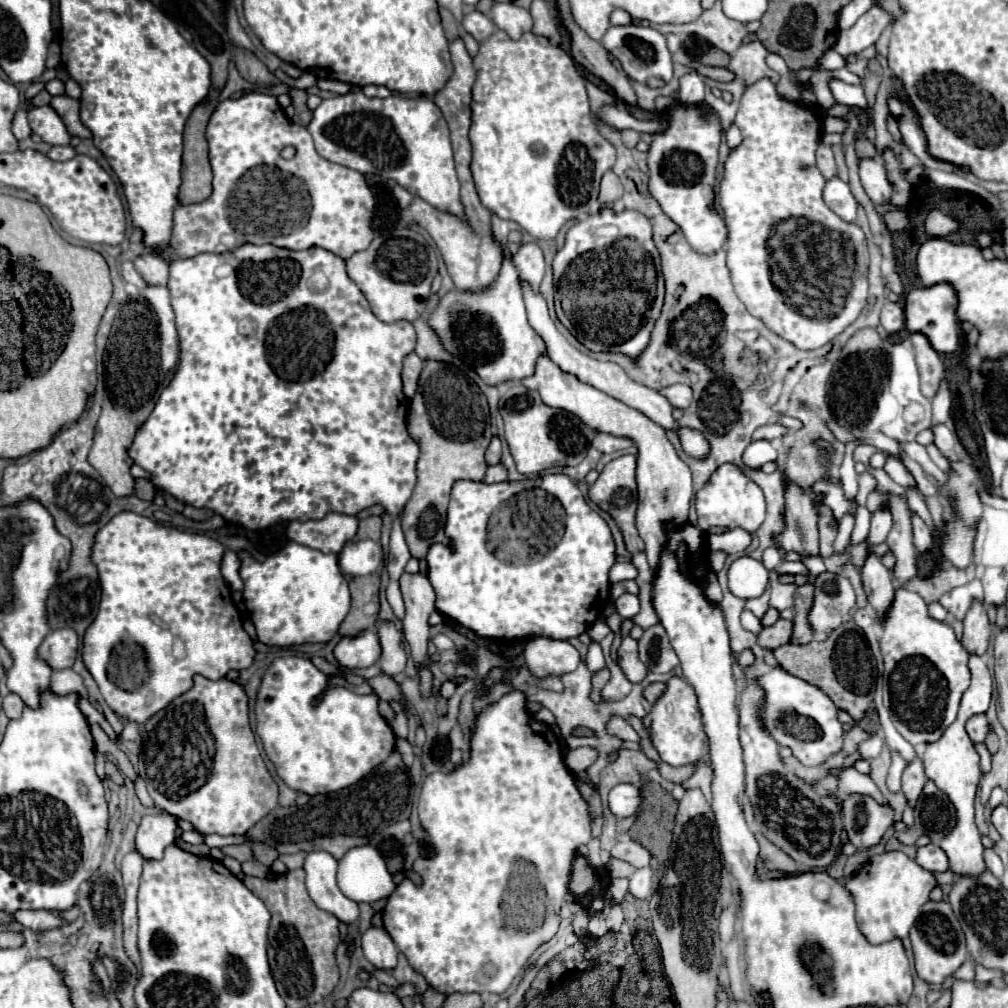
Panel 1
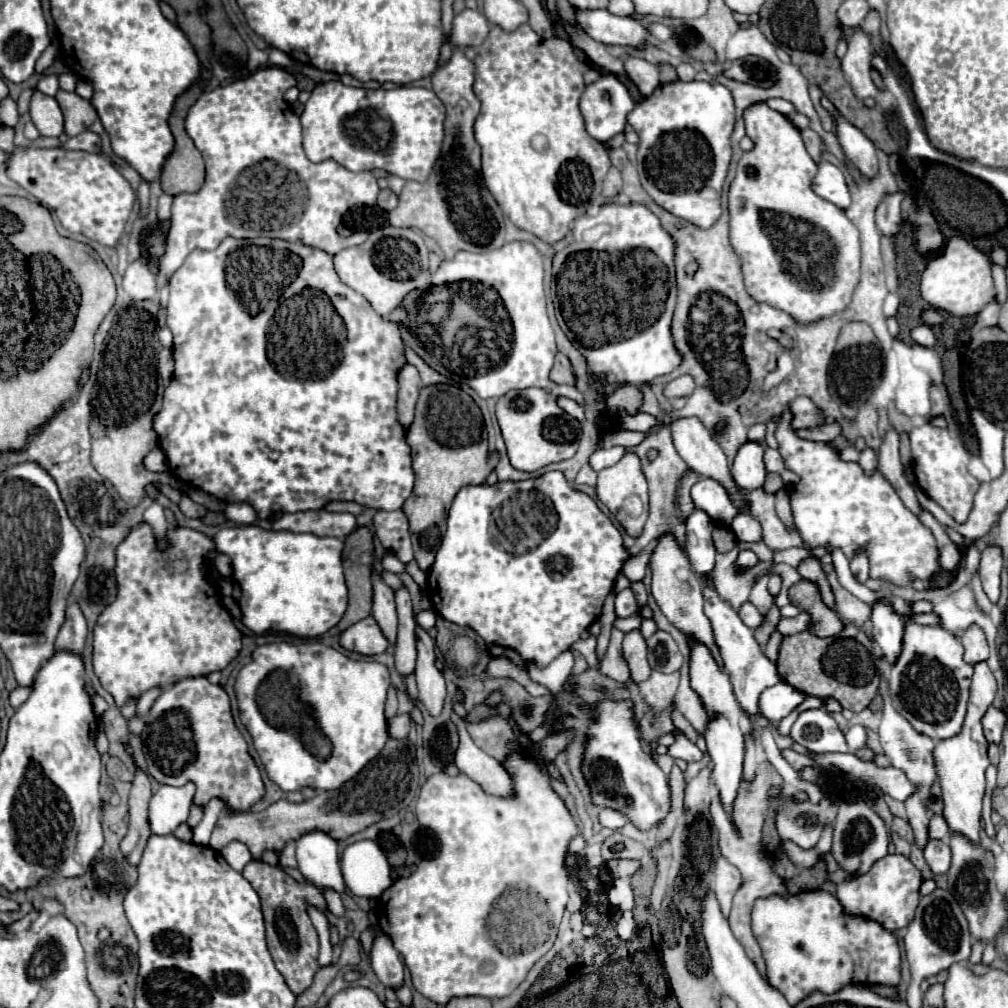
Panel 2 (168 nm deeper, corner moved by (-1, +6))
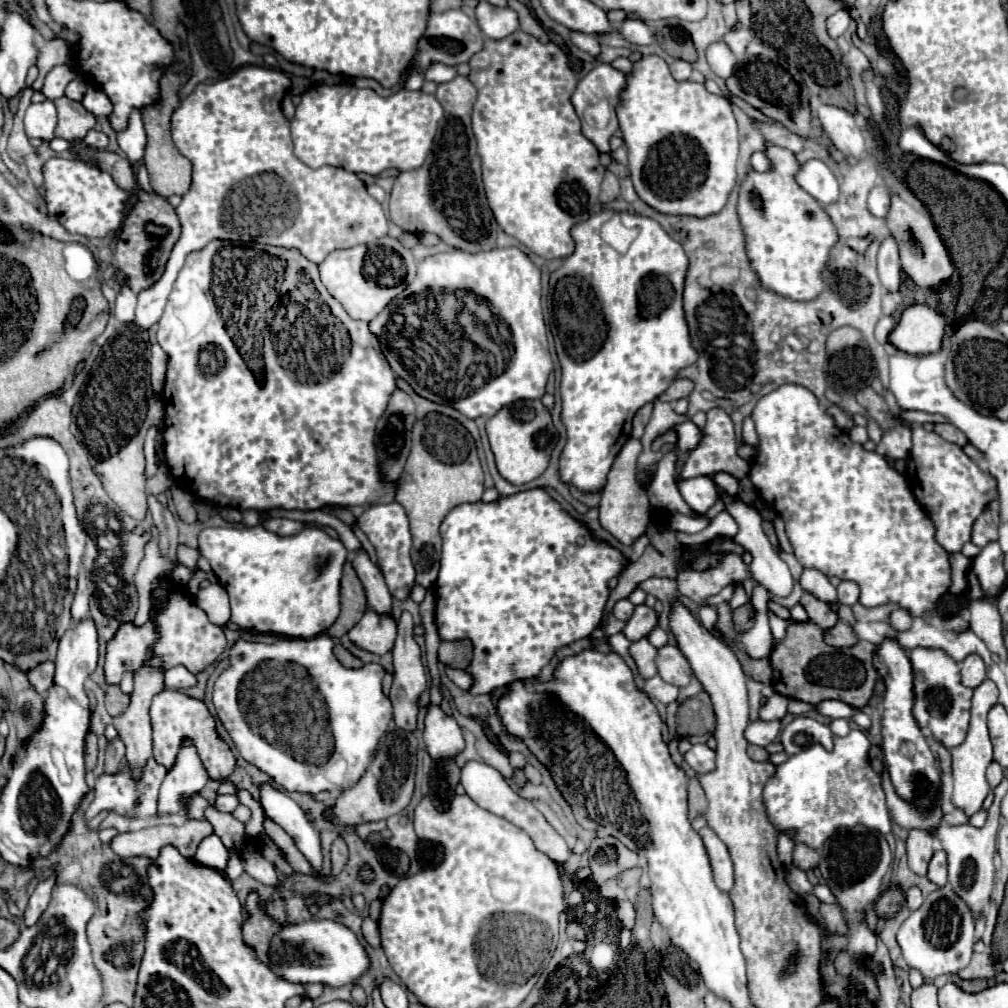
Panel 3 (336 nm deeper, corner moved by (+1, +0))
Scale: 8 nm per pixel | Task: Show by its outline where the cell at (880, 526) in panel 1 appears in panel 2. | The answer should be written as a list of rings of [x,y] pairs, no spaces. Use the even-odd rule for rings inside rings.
[[[857,554],[855,558],[851,558],[851,572],[861,584],[869,578],[869,560],[865,554]]]

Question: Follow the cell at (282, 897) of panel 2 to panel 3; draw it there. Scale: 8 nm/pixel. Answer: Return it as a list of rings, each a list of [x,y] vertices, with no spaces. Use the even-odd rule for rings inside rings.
[[[255,890],[249,892],[245,906],[249,916],[243,924],[243,938],[247,944],[251,944],[257,950],[261,962],[269,962],[269,942],[281,928],[289,926],[289,922],[279,924],[271,916],[267,916],[259,904],[259,894]]]

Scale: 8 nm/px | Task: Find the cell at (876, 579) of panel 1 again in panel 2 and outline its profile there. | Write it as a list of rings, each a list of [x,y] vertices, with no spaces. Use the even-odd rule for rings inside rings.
[[[885,596],[881,602],[873,606],[871,622],[873,622],[873,640],[879,644],[887,662],[895,664],[903,648],[905,626],[903,626],[903,618],[893,612],[893,604],[889,596]]]

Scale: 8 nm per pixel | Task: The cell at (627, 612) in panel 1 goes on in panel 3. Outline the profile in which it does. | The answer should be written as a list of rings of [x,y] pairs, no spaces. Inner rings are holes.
[[[619,600],[617,604],[615,604],[615,608],[613,608],[613,616],[617,618],[617,620],[629,620],[631,618],[631,614],[633,614],[633,604],[629,602],[629,600]]]

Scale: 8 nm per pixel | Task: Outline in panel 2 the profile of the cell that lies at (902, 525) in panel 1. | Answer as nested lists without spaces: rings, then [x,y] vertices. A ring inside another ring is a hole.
[[[889,428],[881,448],[879,448],[879,470],[883,476],[895,486],[899,498],[903,498],[903,504],[913,512],[919,514],[919,502],[915,496],[913,486],[903,476],[903,464],[899,460],[899,432],[895,428]]]

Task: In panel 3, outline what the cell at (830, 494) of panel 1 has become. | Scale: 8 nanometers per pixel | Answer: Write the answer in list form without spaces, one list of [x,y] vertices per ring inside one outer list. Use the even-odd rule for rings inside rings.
[[[785,384],[779,386],[777,390],[773,390],[771,394],[763,396],[755,410],[753,410],[753,422],[759,434],[759,446],[757,446],[757,458],[751,462],[751,470],[749,470],[749,478],[755,484],[755,488],[759,490],[759,494],[763,496],[763,500],[771,500],[771,508],[785,520],[785,510],[787,510],[787,520],[785,520],[785,528],[787,528],[787,536],[791,540],[791,546],[795,546],[795,558],[805,566],[805,568],[817,568],[821,570],[825,576],[837,576],[841,580],[853,580],[859,584],[861,588],[861,596],[859,602],[863,606],[877,606],[877,604],[885,604],[885,602],[893,602],[899,604],[903,608],[907,608],[913,616],[923,616],[927,612],[935,612],[935,604],[937,600],[947,592],[949,584],[951,584],[951,568],[949,568],[949,554],[935,542],[935,528],[933,522],[927,518],[927,514],[921,510],[921,506],[917,504],[917,500],[913,498],[911,490],[907,488],[905,478],[891,468],[881,454],[877,452],[867,452],[863,450],[863,446],[853,444],[847,436],[847,432],[835,428],[833,418],[825,414],[825,406],[819,404],[819,400],[803,386],[797,384]]]

